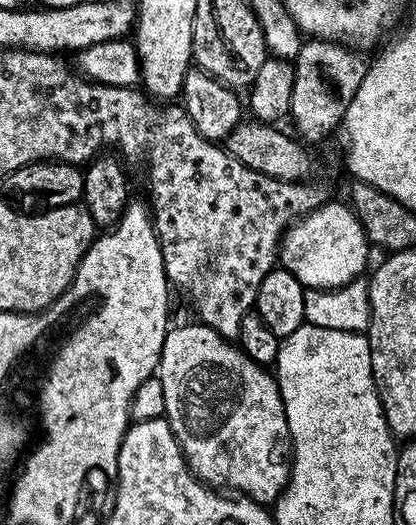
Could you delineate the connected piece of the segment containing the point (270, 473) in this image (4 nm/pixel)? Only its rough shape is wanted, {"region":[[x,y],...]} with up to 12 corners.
{"region":[[207,324],[168,331],[162,415],[204,484],[274,505],[279,382]]}

